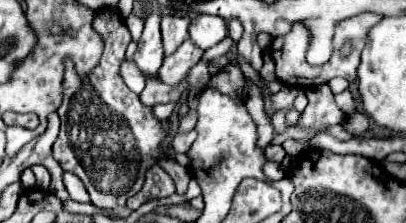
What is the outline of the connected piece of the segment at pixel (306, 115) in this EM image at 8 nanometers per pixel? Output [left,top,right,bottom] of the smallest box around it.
[293,84,347,138]

